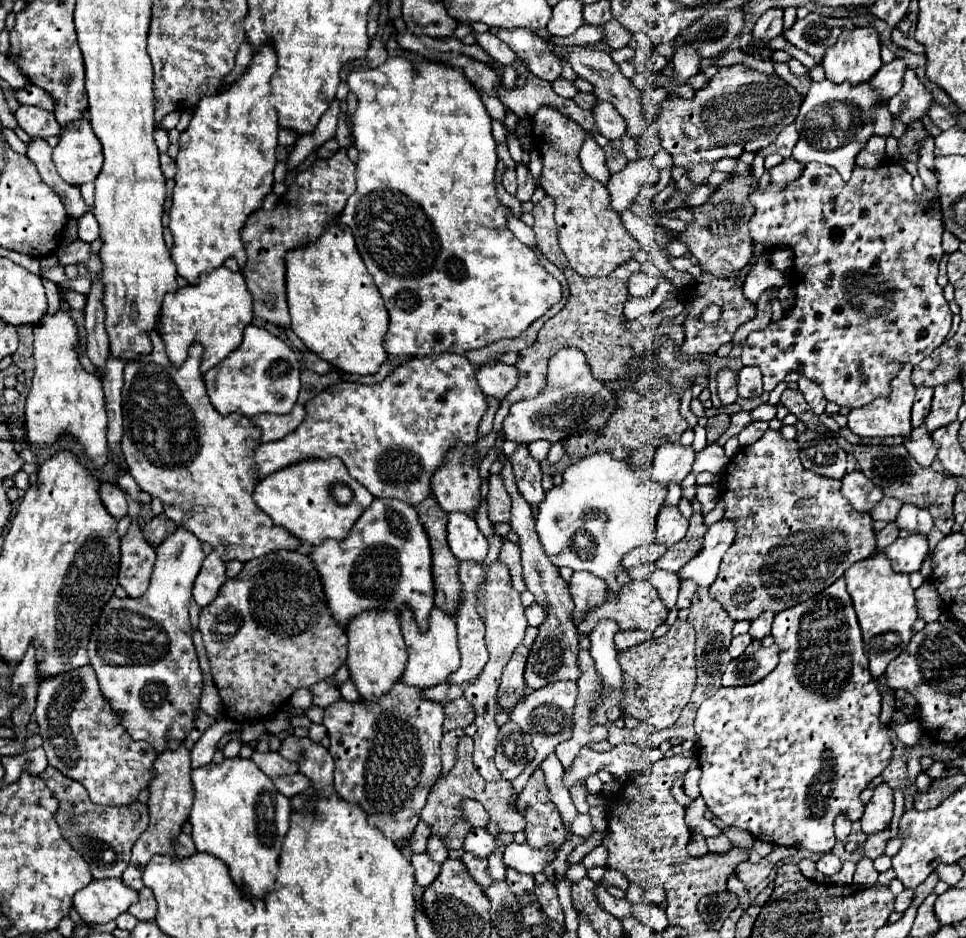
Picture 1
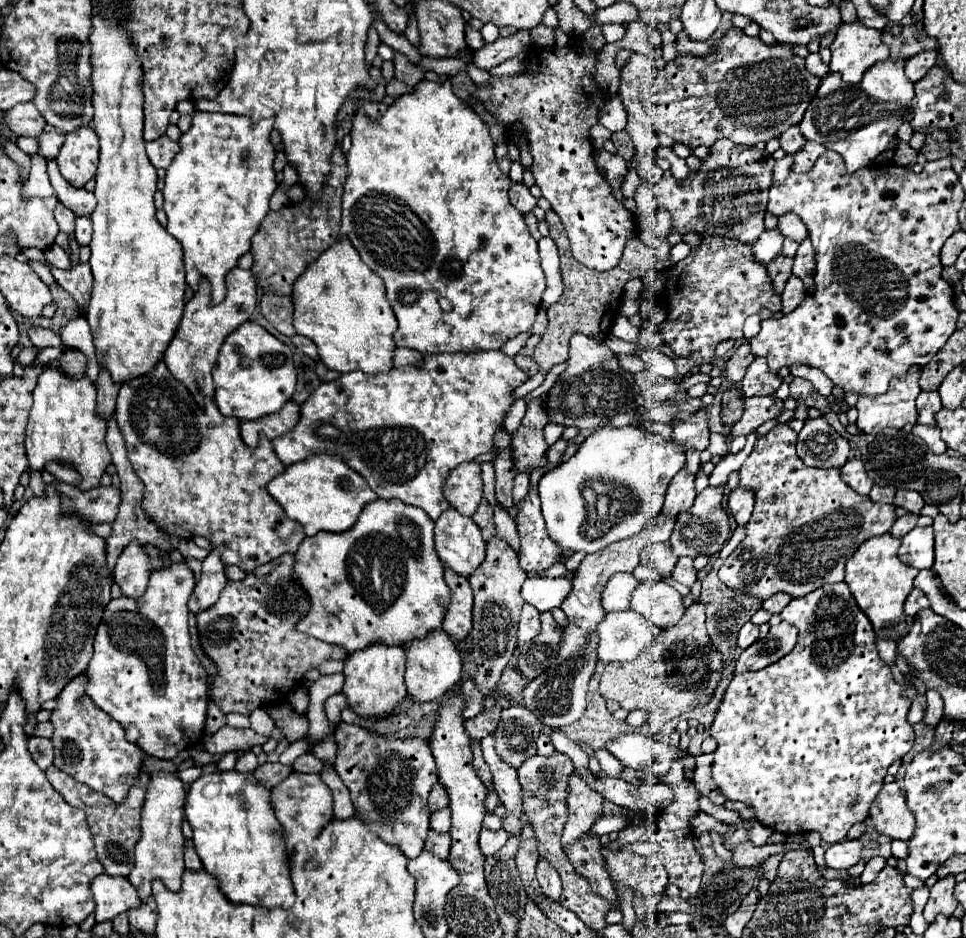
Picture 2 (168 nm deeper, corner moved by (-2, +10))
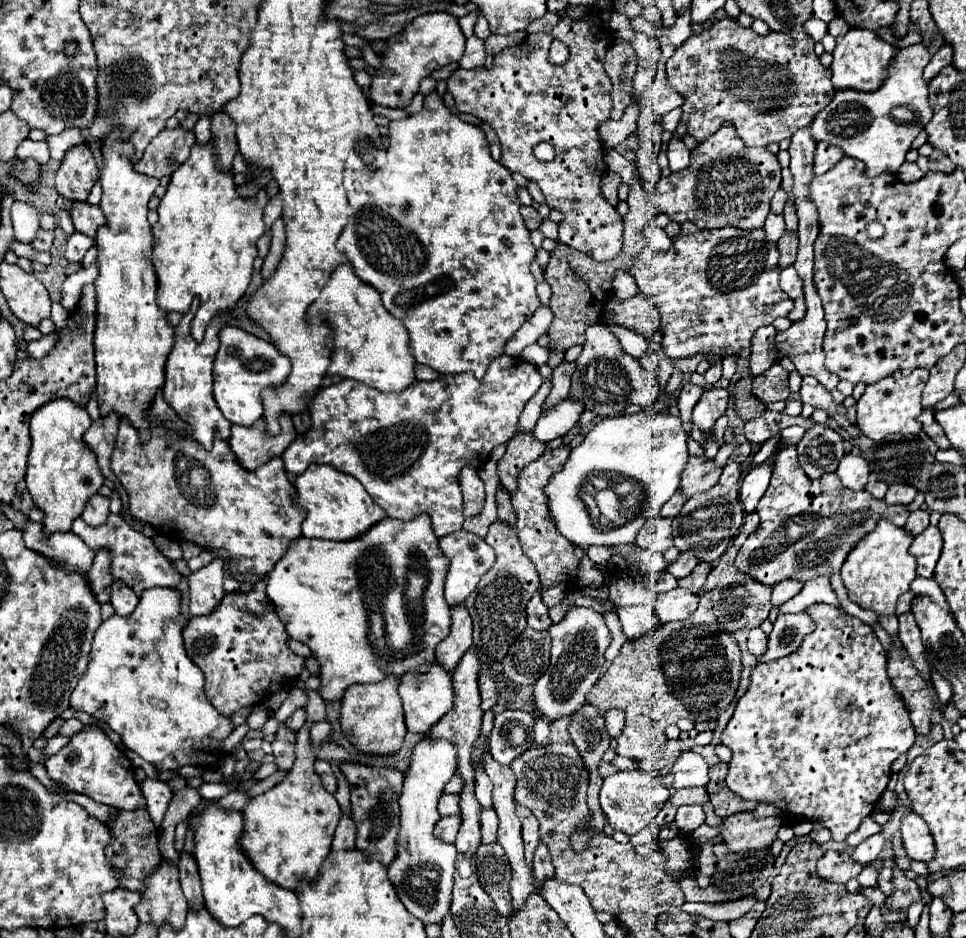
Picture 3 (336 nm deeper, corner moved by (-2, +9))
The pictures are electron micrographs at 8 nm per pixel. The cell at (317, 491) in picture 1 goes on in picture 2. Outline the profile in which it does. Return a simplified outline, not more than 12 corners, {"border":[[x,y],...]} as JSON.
{"border":[[338,456],[288,466],[268,492],[306,536],[350,530],[378,498]]}

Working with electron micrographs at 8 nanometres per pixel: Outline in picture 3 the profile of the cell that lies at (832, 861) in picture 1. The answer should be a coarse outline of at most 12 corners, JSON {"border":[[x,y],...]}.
{"border":[[880,835],[864,839],[850,853],[856,863],[866,865],[884,847]]}

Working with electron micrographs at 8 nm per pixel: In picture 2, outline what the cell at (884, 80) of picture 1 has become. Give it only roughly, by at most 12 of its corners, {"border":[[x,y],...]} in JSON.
{"border":[[936,50],[916,54],[906,64],[906,76],[918,82],[938,64]]}

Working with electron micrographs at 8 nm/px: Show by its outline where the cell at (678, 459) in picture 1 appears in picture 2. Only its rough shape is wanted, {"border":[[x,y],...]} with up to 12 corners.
{"border":[[704,394],[690,420],[678,422],[672,438],[684,448],[706,450],[710,430],[706,408],[714,404]]}

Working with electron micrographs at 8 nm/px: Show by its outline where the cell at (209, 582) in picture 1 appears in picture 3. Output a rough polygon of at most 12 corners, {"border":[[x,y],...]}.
{"border":[[222,559],[190,573],[190,615],[208,615],[224,597]]}

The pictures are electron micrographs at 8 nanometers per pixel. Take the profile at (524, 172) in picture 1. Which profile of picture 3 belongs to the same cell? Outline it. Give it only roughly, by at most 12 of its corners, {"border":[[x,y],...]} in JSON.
{"border":[[522,207],[520,213],[530,231],[540,227],[540,215],[534,207]]}

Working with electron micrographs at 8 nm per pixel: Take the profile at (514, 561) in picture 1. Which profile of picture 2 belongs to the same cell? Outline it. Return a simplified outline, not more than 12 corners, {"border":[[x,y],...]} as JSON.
{"border":[[502,506],[494,508],[496,534],[520,550],[516,522]]}

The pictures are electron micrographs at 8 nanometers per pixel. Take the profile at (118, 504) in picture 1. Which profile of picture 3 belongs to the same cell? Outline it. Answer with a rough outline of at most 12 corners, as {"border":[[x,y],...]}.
{"border":[[96,493],[82,519],[92,527],[106,523],[110,499]]}

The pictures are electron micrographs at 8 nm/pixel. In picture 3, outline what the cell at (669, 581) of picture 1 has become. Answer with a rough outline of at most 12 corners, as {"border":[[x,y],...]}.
{"border":[[656,515],[636,545],[664,553],[674,547],[670,519]]}

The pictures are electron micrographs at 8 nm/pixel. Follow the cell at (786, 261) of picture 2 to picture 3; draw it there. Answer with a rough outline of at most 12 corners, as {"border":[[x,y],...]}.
{"border":[[790,231],[778,241],[778,267],[786,269],[794,263],[798,237]]}

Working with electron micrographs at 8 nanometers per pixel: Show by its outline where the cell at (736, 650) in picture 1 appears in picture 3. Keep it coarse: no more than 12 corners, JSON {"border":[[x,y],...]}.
{"border":[[760,627],[748,635],[748,651],[762,655],[766,651],[768,635]]}

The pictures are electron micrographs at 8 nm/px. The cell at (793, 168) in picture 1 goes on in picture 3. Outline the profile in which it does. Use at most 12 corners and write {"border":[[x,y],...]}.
{"border":[[830,143],[816,145],[814,175],[826,173],[842,157]]}

